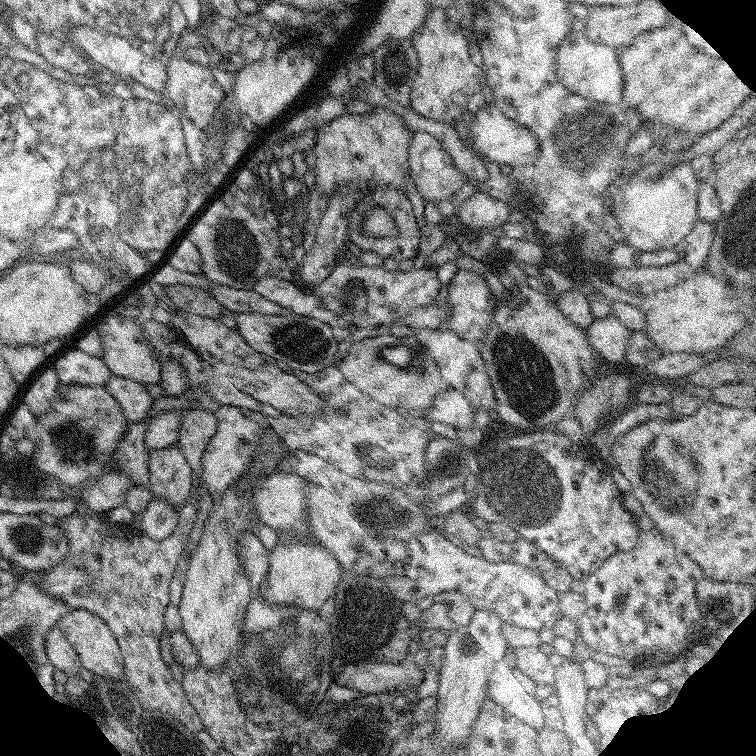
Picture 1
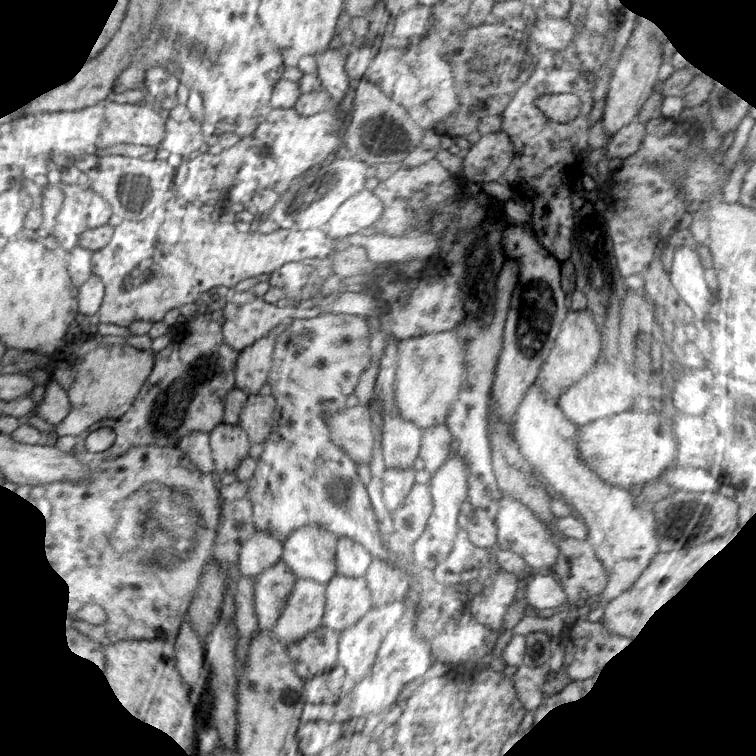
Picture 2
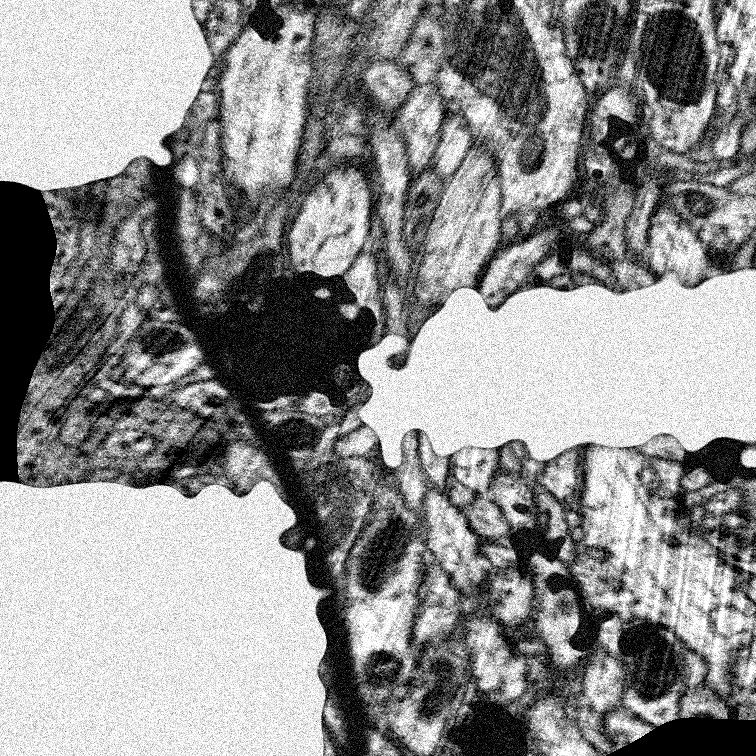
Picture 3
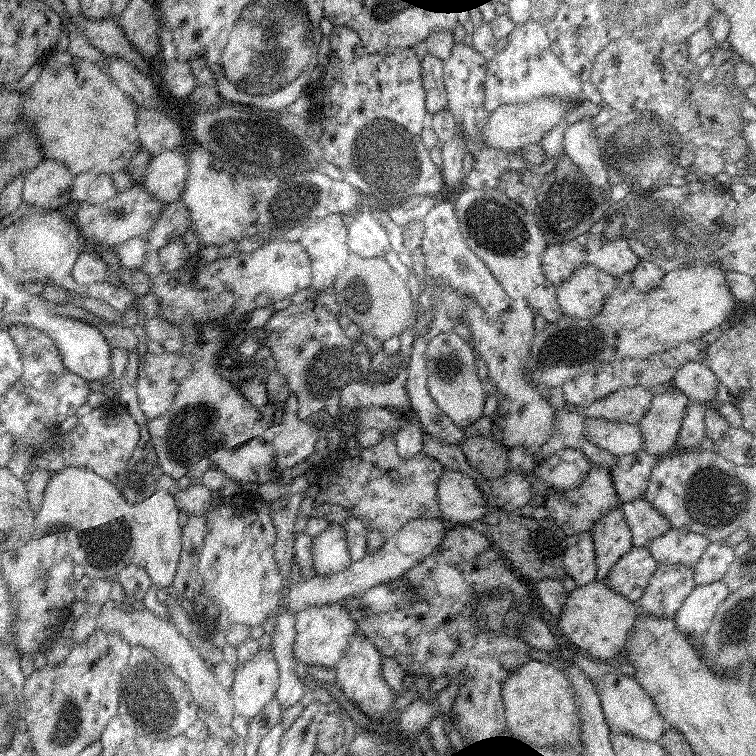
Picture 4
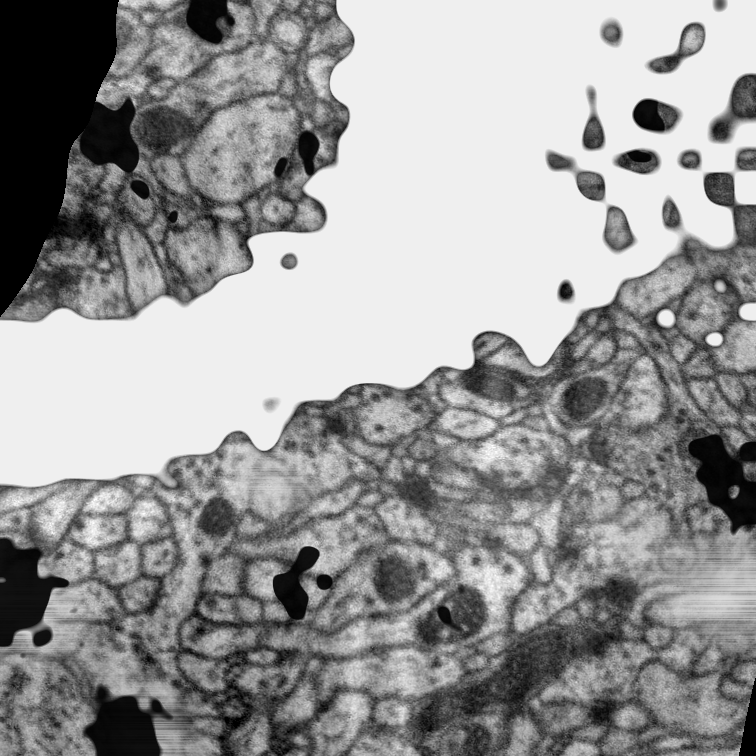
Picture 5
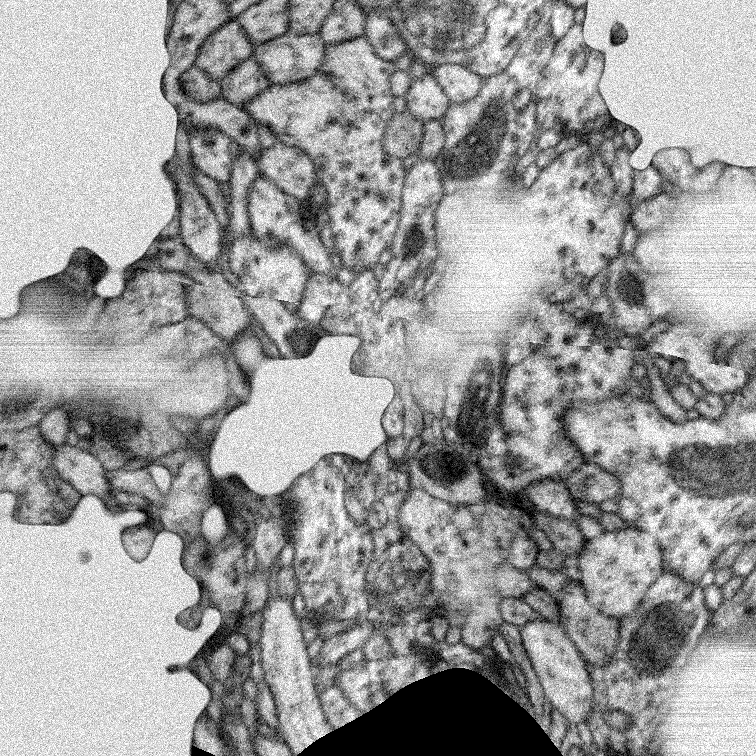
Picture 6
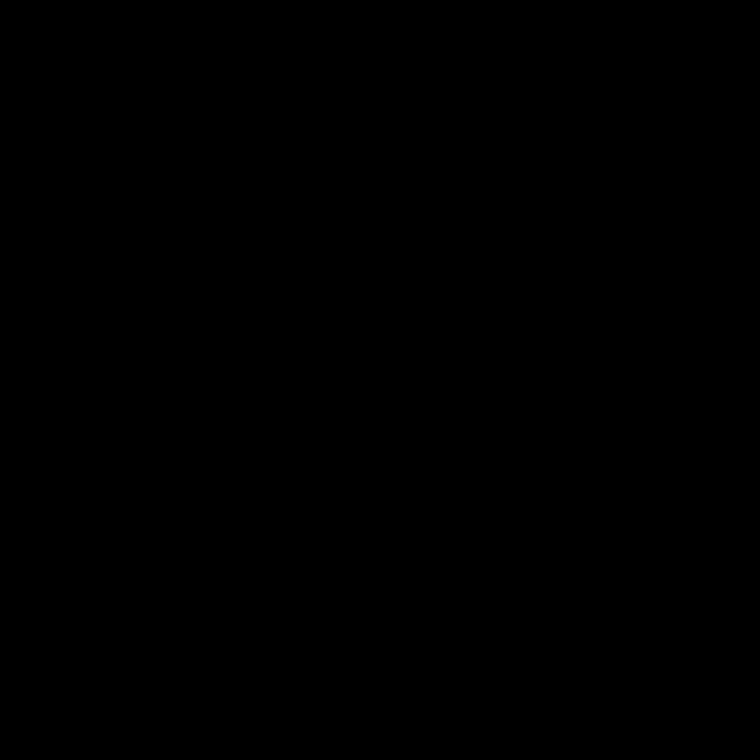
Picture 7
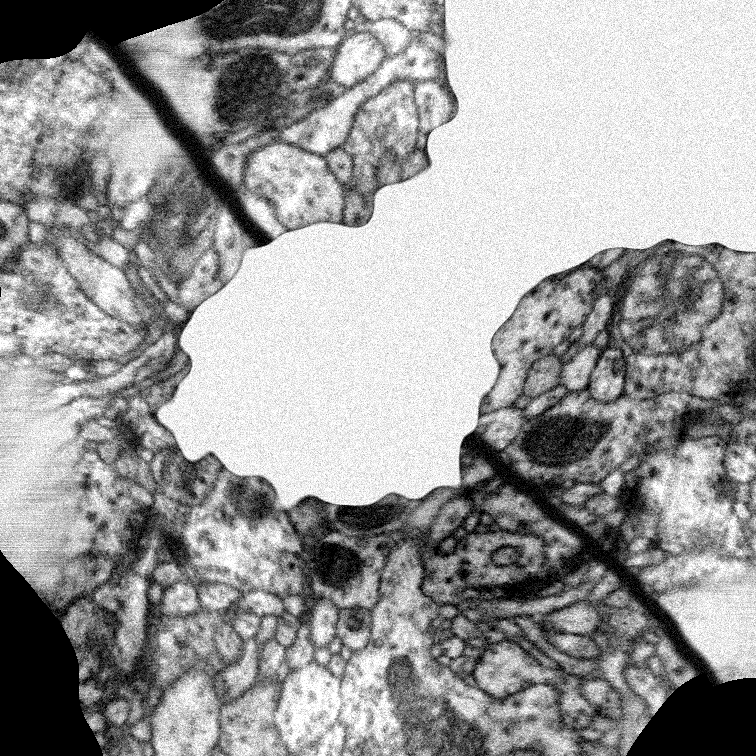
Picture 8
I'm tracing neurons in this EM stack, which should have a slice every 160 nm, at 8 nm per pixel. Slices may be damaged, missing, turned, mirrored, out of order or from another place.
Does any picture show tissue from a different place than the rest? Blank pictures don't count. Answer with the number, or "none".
3

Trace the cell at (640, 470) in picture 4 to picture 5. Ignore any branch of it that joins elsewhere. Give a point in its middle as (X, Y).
(158, 560)

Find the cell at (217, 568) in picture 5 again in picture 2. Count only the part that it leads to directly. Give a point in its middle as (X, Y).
(394, 488)

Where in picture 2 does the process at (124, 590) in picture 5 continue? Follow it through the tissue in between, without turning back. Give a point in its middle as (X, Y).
(385, 583)

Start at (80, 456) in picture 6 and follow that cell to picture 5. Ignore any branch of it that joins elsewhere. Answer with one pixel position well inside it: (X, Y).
(578, 755)

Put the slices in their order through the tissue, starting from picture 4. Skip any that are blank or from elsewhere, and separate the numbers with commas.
4, 1, 8, 6, 2, 5

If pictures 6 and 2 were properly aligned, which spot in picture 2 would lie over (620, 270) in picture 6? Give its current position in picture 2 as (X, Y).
(137, 210)

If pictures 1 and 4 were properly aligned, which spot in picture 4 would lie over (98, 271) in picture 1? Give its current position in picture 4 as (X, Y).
(544, 604)

